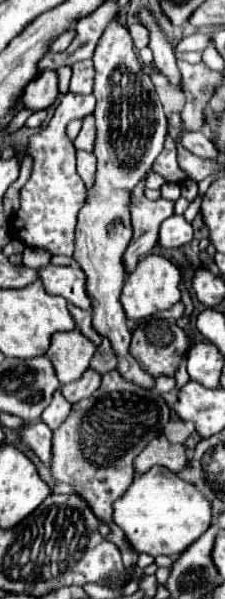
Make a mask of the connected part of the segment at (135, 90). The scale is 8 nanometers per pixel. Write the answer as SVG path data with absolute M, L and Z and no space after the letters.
M113 19L101 35L93 53L93 63L93 95L97 99L93 113L97 121L93 155L97 157L97 171L95 183L87 189L87 201L77 217L73 259L87 277L85 287L93 305L93 329L109 339L111 349L117 355L119 375L143 389L153 389L155 379L143 373L129 355L131 329L119 303L119 293L127 277L127 271L123 269L123 249L127 249L127 241L131 239L131 189L145 179L155 157L161 153L167 137L167 117L149 75L143 73L135 55L127 27L119 25L117 19Z

